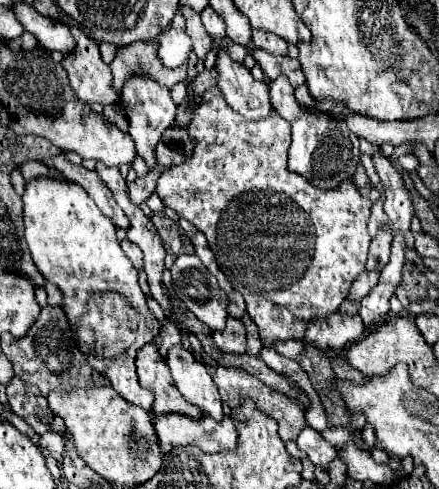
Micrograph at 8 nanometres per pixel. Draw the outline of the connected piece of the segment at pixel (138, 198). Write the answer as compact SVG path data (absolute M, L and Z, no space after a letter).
M159 165L157 169L149 171L149 175L145 175L145 177L141 177L141 179L135 179L135 181L127 183L127 193L129 193L129 197L133 199L133 203L141 205L143 201L147 201L147 199L155 193L157 179L159 179L161 173L163 173L163 167Z

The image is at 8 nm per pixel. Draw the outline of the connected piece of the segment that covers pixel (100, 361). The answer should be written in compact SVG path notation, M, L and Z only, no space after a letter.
M37 177L29 181L23 195L25 241L41 275L63 293L61 307L71 325L89 311L89 301L97 299L97 325L93 323L93 353L97 357L95 371L111 381L115 391L129 403L151 409L153 393L141 389L135 373L137 351L151 343L159 333L159 321L147 307L145 295L137 283L139 271L121 251L115 227L81 185Z

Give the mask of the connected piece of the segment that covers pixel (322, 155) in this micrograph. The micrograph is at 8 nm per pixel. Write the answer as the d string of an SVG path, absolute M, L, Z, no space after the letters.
M277 77L271 85L271 105L273 109L291 125L291 147L289 147L289 171L303 175L309 183L319 189L337 189L341 181L353 179L359 159L359 139L349 133L345 123L333 121L327 115L305 113L293 97L293 87L287 77Z

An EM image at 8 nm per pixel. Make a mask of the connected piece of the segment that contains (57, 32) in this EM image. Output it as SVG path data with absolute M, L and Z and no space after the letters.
M17 3L11 7L21 21L21 25L37 37L37 41L49 49L49 51L59 51L63 55L73 53L75 49L75 39L69 31L69 27L61 21L53 21L49 17L43 17L35 11L35 7L27 3Z

